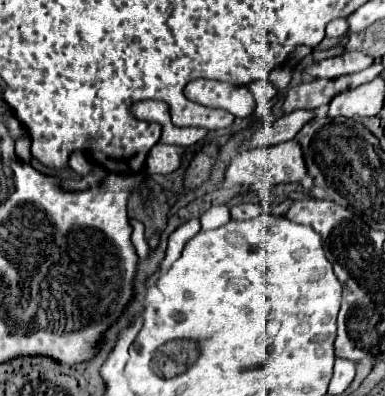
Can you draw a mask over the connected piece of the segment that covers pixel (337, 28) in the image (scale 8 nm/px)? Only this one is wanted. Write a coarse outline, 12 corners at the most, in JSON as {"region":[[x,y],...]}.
{"region":[[345,18],[329,22],[325,29],[326,37],[345,36],[348,23]]}

